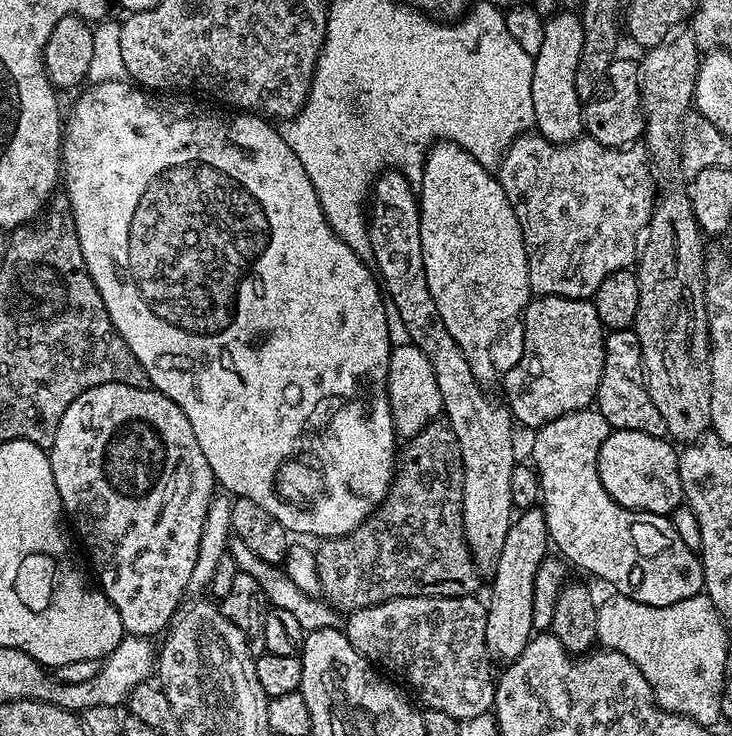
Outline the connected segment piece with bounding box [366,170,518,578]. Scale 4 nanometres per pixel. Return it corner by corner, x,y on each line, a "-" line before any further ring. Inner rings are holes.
399,170
381,172
370,189
370,211
366,219
371,259
376,260
374,268
382,281
383,291
391,307
398,310
410,343
418,346
418,350
430,358
430,366
434,366
438,394
442,394
444,403
443,415
458,438
462,466
468,464
468,496
462,494
462,522
468,520
464,536
472,536
472,545
468,548
472,551
476,571
481,577
491,578
496,573
502,550
500,540
506,542
506,534
514,519
510,474
518,463
518,457
512,445
512,414
503,403
495,404
484,393
485,385
470,370
466,354
462,354
458,342
450,338
450,330
446,330
438,306
434,306
430,286
426,286
426,270
422,266
420,206
413,181

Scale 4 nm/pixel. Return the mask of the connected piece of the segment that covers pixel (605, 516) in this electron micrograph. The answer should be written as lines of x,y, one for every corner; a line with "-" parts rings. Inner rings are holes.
591,407
562,414
535,429
530,460
540,476
542,511
549,541
569,565
577,564
585,568
590,575
605,580
612,587
609,589
634,598
634,602
639,604
665,608
701,595
704,587
701,557
690,546
686,546
682,538
678,538
678,530
674,530
671,519
653,512
635,512
632,508
623,508
602,486
596,467
600,447
602,442
606,442
609,431
606,418
602,418
600,411

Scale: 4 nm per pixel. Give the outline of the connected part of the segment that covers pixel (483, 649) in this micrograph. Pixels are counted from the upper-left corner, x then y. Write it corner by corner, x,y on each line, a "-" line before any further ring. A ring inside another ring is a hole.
475,595
470,596
407,596
406,598
394,598
387,600
381,604
371,604
369,608
363,608
357,612
351,613
346,620
346,635
348,641
354,646
354,650
358,650
364,655
364,659
373,665
385,668
385,673
391,674
393,677
401,676
414,691
420,695
419,703
425,709
433,712
441,712
442,714
450,714
450,718
455,720
469,720
470,718
478,718
478,714
486,714
492,712
492,703
494,702
494,694
496,693
496,680
494,672
492,676
493,657
488,655
488,647
486,646
486,614
488,613
485,601
483,599
476,600

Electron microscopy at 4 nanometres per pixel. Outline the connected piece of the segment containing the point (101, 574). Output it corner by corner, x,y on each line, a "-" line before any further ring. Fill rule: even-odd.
103,384
102,386
94,386
90,390
86,390
82,394
78,394
78,398
74,398
74,402
70,402
70,406
66,410
66,414
62,414
62,422
58,422
58,430
54,434
48,452
48,461
52,467
54,474
54,486
58,486
58,498
60,499
60,506
65,517
72,519
72,524
76,527
76,532
80,535
80,540
84,543
84,548
88,551
88,556
92,559
92,568
96,571
95,579
98,581
98,587
103,592
105,598
114,606
114,610
118,610
118,618
122,618
122,626
125,633
130,636
142,636
145,638
155,637
155,632
163,633
165,629
171,625
174,617
181,611
182,603
180,599
185,599
188,591
188,583
190,582
190,573
194,571
194,562
198,562
198,542
202,542
202,526
206,522
206,514
208,507
212,504
214,499
214,491
217,487
216,477
212,475
210,466
206,462
206,454
202,454
202,446
198,446
198,438
194,438
194,430
190,426
190,422
186,418
186,414
182,414
182,410
170,398
166,398
155,388
149,386
146,388
135,388
134,386
126,386
125,384

